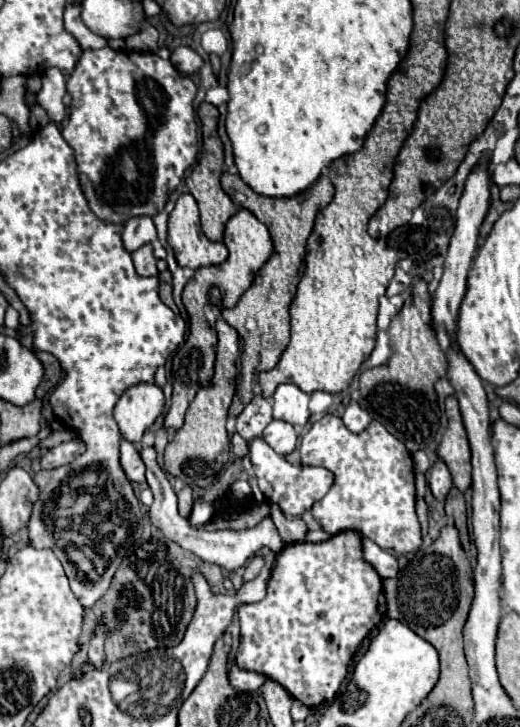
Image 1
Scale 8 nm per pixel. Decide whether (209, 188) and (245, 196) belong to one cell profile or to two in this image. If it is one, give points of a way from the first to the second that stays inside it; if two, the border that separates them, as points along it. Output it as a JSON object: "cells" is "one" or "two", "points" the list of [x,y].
{"cells":"two","points":[[226,171],[220,178],[221,187],[233,200],[233,203],[239,207]]}

